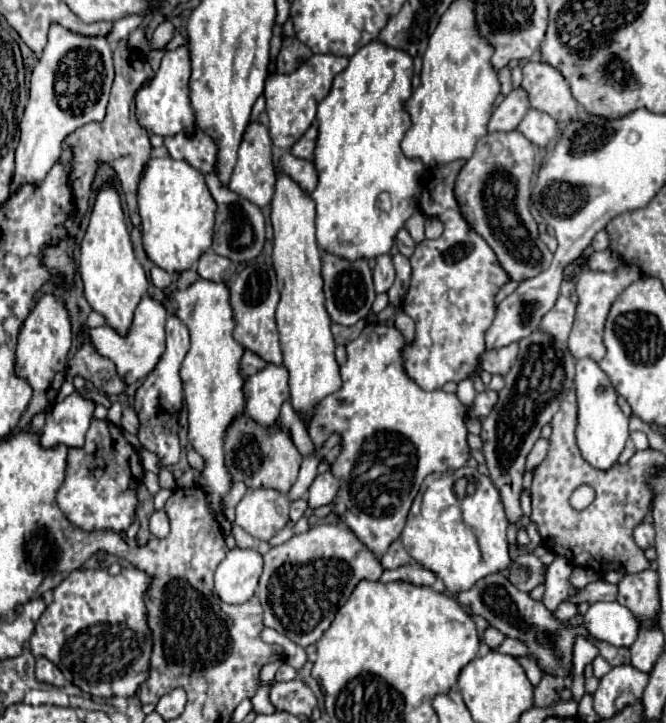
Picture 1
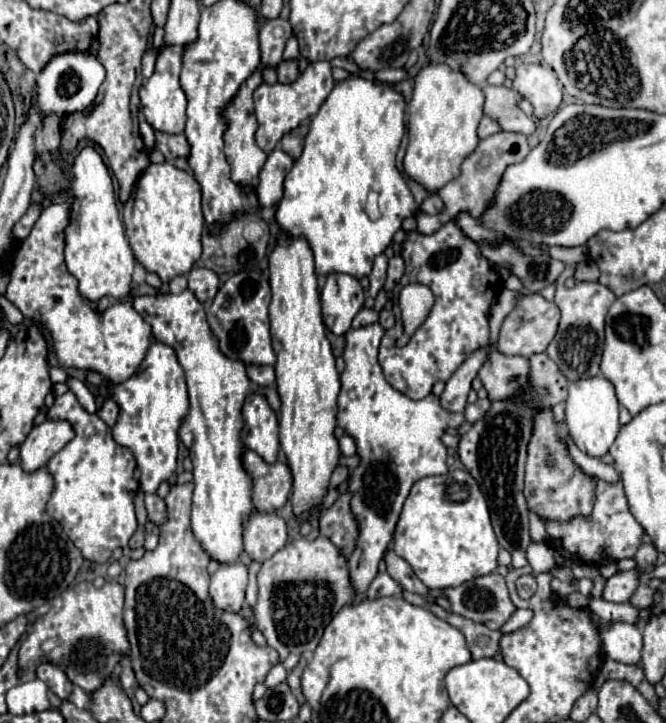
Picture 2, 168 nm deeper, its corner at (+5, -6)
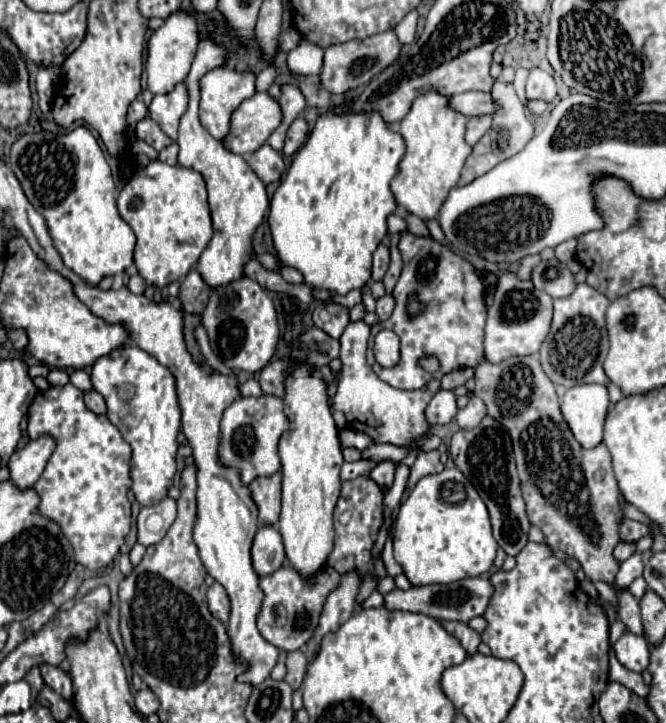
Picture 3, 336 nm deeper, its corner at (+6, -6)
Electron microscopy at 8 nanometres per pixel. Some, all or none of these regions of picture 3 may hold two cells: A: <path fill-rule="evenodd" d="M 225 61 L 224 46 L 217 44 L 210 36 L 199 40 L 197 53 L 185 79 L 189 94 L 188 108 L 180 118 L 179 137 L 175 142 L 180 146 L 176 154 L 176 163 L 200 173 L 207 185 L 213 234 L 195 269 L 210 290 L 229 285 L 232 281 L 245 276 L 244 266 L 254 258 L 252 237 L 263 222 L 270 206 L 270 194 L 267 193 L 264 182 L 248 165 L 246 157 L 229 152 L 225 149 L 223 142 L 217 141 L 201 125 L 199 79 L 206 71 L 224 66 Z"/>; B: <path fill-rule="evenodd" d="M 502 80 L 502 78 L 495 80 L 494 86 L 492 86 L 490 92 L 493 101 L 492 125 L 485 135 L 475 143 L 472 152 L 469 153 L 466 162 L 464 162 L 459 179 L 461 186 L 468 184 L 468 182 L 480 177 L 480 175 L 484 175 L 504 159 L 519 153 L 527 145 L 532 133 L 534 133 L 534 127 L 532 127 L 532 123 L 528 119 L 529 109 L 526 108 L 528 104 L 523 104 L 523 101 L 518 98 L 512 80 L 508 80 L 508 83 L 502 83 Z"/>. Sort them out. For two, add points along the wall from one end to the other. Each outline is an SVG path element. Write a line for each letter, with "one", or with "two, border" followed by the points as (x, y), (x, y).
A: one
B: one

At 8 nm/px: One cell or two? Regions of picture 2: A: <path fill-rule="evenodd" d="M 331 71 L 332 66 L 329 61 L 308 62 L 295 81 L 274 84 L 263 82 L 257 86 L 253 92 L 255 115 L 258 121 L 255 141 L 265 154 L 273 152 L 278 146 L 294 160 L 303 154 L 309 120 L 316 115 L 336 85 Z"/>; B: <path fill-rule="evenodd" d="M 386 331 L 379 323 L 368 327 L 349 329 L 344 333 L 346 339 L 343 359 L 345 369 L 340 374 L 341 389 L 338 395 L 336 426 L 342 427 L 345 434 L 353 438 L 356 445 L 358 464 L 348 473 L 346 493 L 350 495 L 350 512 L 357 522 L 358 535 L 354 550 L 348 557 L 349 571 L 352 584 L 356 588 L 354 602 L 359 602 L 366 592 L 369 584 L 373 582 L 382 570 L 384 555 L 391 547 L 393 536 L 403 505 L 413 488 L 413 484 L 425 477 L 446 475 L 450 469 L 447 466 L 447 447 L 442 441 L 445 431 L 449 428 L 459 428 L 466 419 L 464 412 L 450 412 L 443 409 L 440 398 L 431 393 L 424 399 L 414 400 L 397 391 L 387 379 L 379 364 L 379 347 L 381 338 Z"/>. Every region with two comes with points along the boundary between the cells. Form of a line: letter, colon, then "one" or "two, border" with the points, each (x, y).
A: two, border (308, 122), (305, 121), (287, 132), (280, 139), (279, 145)
B: one

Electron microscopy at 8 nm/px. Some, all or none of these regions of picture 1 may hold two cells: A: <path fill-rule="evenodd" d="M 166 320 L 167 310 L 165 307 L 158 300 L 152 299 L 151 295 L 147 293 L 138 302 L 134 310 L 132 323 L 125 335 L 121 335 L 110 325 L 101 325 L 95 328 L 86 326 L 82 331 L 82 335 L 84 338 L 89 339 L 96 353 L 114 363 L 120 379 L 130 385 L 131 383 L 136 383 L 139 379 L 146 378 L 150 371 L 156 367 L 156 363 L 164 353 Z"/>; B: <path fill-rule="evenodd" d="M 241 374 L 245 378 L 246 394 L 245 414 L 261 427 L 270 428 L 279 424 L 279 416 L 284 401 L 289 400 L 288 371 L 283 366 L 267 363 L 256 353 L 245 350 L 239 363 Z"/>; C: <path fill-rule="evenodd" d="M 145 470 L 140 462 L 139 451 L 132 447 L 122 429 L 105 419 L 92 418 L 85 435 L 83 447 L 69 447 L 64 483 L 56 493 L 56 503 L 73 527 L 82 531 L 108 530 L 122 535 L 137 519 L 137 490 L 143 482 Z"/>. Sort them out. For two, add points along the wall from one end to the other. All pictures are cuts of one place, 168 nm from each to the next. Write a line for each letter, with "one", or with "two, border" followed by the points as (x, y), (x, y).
A: one
B: two, border (267, 364), (256, 371), (245, 378)
C: one

